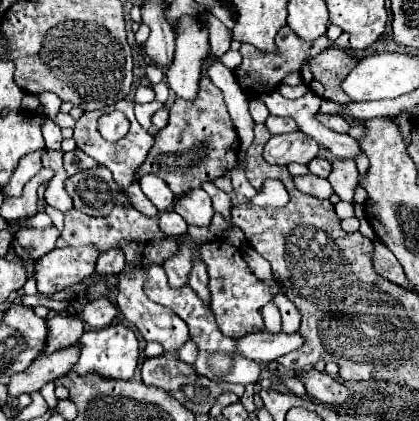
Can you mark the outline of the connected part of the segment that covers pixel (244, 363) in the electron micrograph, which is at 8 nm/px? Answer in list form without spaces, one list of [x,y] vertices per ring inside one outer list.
[[[241,353],[235,355],[235,363],[233,363],[233,371],[227,375],[229,383],[241,383],[241,385],[249,385],[249,383],[257,383],[261,375],[261,367],[251,361],[245,359]]]

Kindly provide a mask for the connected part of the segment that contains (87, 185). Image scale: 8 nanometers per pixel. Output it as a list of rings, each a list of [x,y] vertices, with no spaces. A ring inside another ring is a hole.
[[[103,165],[67,177],[65,189],[73,199],[73,207],[91,217],[109,215],[119,197],[111,171]]]

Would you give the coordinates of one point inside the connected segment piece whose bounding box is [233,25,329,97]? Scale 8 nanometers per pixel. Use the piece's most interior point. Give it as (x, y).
(260, 72)

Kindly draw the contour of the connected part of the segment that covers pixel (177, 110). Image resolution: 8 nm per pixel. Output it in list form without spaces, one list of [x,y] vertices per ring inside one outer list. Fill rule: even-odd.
[[[201,77],[199,87],[201,89],[195,101],[177,99],[173,103],[167,127],[163,127],[155,137],[155,145],[139,169],[139,177],[153,173],[167,179],[167,185],[177,197],[197,189],[205,181],[215,181],[217,177],[229,173],[237,163],[239,137],[229,119],[223,93],[211,83],[209,77]]]

